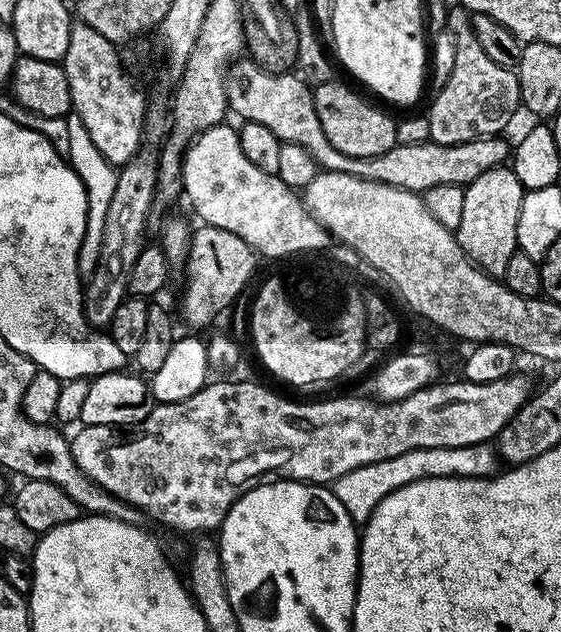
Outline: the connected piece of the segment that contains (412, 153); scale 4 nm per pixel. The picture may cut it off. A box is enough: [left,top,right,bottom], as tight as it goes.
[225,58,511,194]

